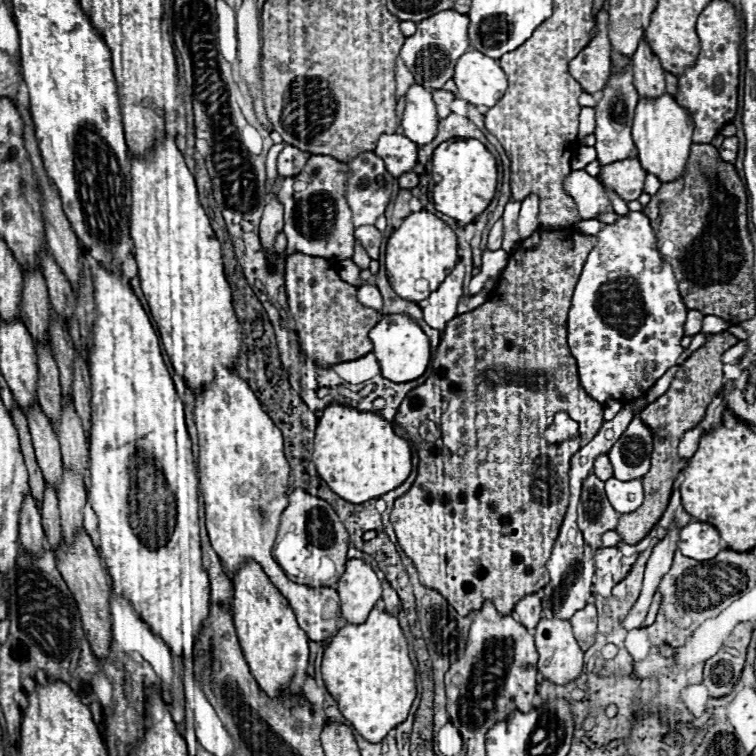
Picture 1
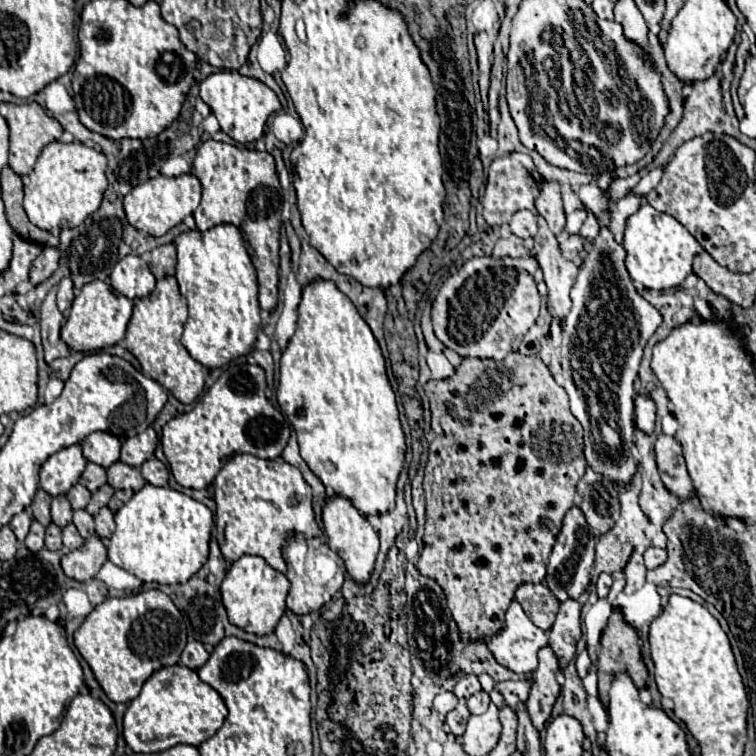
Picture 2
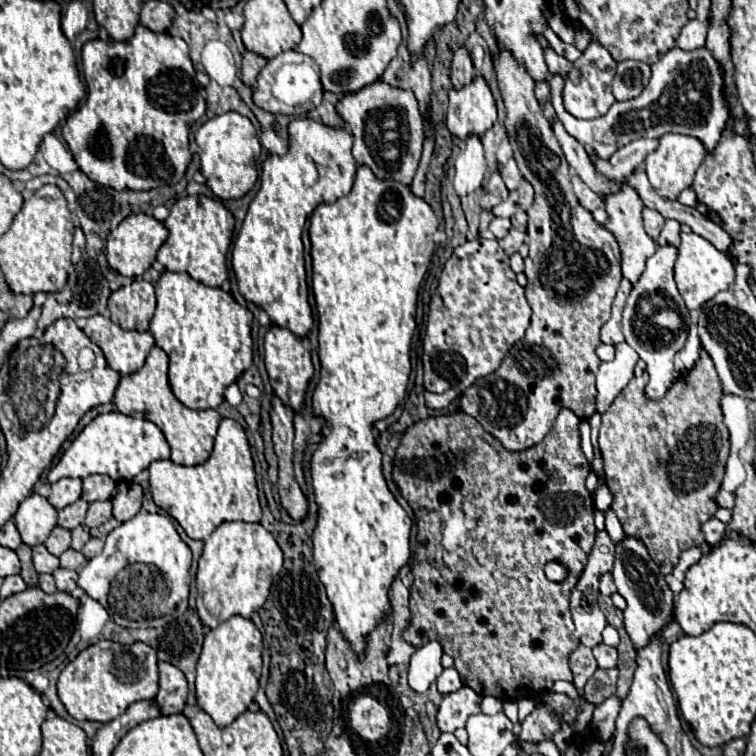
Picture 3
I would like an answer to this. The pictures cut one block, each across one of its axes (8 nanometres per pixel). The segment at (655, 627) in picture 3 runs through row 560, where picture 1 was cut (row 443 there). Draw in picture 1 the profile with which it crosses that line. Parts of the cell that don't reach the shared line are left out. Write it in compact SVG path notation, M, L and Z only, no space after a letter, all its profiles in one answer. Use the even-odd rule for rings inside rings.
M636 414L634 420L630 422L630 426L624 430L624 434L614 444L614 448L608 452L610 462L614 466L614 478L618 478L618 480L642 478L650 470L650 454L652 454L652 450L654 450L654 436L652 436L650 428L646 424L642 424L640 414Z

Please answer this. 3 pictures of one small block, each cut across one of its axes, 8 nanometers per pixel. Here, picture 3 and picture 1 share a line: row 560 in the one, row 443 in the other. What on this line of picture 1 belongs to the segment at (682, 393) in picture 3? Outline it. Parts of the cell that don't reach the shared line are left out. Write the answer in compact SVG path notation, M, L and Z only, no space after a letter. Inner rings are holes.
M728 330L712 334L684 364L678 366L678 372L674 376L668 392L642 410L640 416L642 416L644 424L648 424L650 430L654 432L654 452L652 452L650 472L642 478L644 504L626 516L620 516L620 522L616 528L616 532L622 536L622 540L626 544L640 542L662 518L662 514L668 506L670 494L672 494L674 480L678 476L678 470L676 470L676 466L678 466L678 458L676 458L678 440L686 430L698 426L698 422L706 416L706 408L708 408L712 396L720 394L720 390L722 390L722 366L724 366L720 358L734 344L738 344L738 338L734 334L730 334Z

